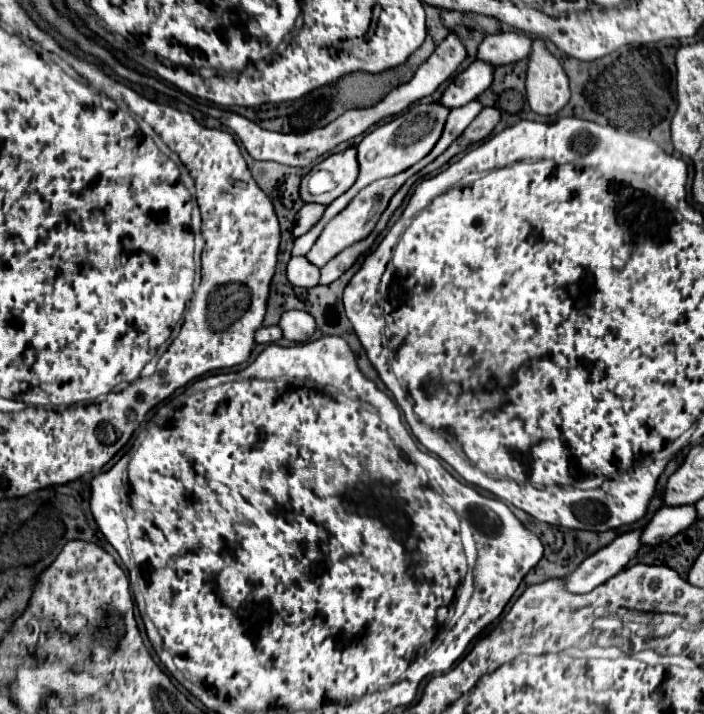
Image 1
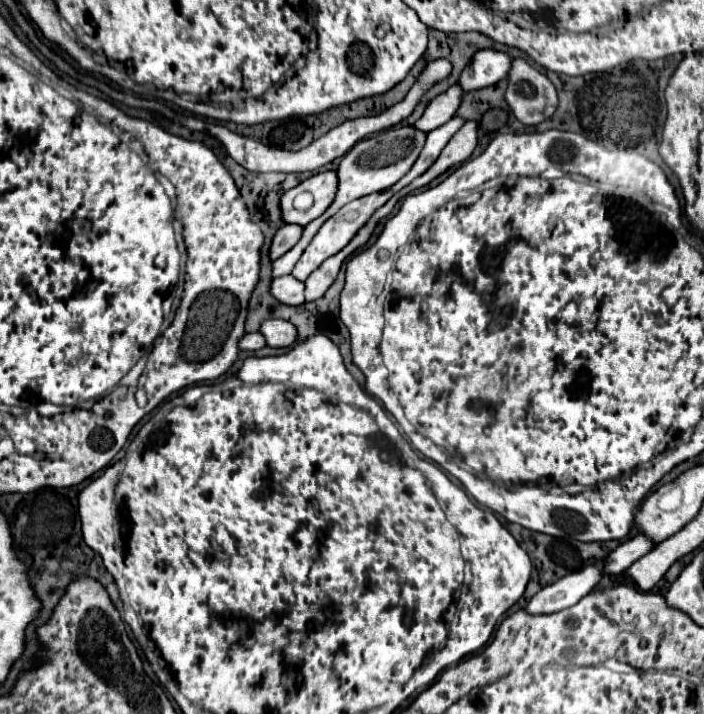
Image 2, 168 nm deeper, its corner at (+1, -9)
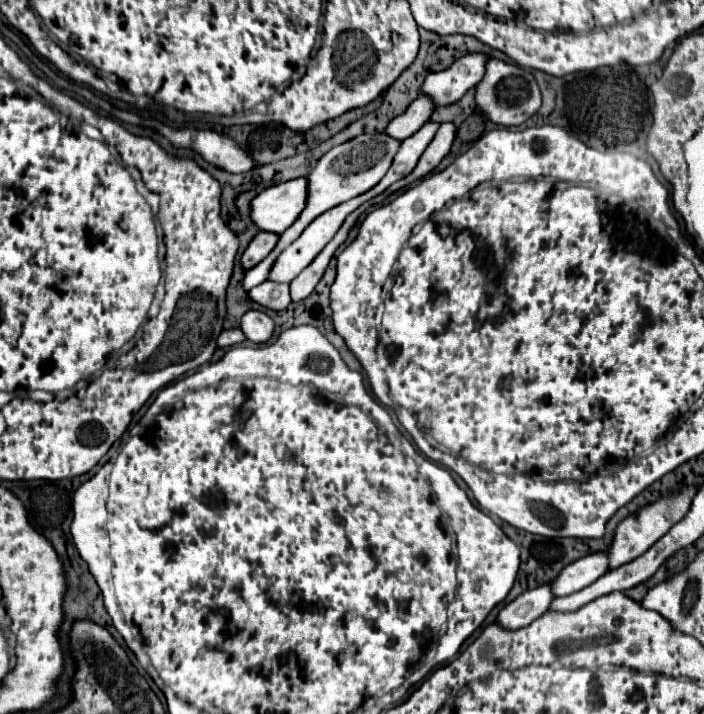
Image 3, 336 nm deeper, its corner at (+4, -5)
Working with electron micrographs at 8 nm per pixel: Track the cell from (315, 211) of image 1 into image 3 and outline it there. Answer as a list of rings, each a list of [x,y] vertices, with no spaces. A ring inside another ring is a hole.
[[[256,233],[256,237],[250,241],[250,245],[246,247],[246,251],[240,257],[240,267],[246,271],[246,269],[252,269],[254,265],[258,265],[276,245],[276,239],[278,239],[276,233]]]

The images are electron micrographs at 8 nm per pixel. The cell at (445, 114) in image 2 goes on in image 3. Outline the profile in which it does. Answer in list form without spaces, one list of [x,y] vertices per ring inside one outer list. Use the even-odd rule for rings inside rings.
[[[418,97],[418,99],[414,99],[414,101],[408,105],[408,109],[406,109],[400,117],[394,117],[394,119],[386,125],[384,133],[386,133],[388,137],[396,139],[396,141],[404,141],[406,137],[414,135],[414,133],[428,121],[428,117],[430,117],[432,111],[434,111],[432,101],[426,101],[426,99],[428,99],[428,97]]]

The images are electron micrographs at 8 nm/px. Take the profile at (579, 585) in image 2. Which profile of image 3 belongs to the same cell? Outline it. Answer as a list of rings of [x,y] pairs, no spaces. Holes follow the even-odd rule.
[[[540,585],[532,591],[524,591],[498,613],[496,625],[508,631],[522,629],[540,615],[544,615],[550,603],[552,603],[552,593],[548,591],[548,585]]]

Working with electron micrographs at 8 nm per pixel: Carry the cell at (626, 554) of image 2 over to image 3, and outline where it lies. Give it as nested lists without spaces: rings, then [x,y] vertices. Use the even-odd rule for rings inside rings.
[[[592,553],[586,555],[570,565],[566,565],[552,581],[550,589],[554,597],[564,597],[584,589],[586,585],[594,583],[608,571],[608,557],[606,553]]]

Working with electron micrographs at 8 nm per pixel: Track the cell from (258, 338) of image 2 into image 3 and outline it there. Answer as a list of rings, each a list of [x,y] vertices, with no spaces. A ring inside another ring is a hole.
[[[226,329],[224,333],[218,335],[216,345],[218,347],[232,347],[232,345],[238,345],[242,341],[246,341],[246,337],[244,337],[244,333],[240,333],[240,329]]]

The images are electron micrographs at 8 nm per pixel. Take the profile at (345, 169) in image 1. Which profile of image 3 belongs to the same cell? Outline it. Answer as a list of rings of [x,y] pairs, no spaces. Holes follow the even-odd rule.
[[[304,179],[272,185],[250,201],[250,219],[260,231],[284,233],[304,209]]]

